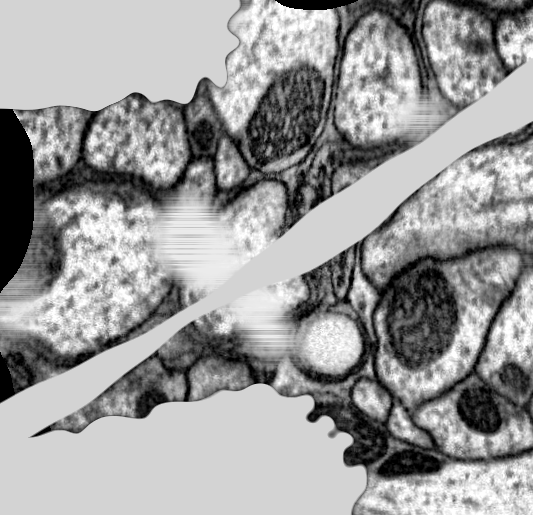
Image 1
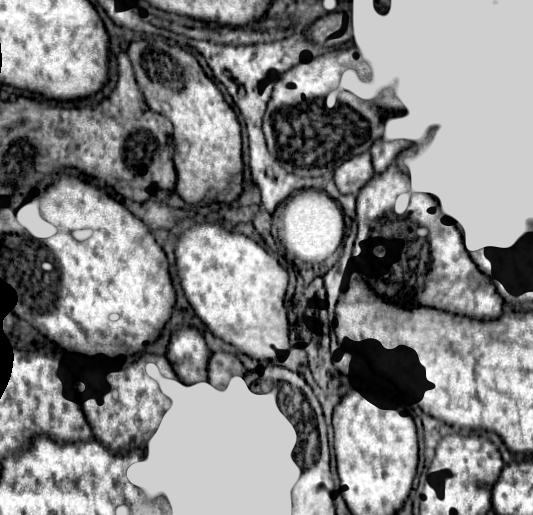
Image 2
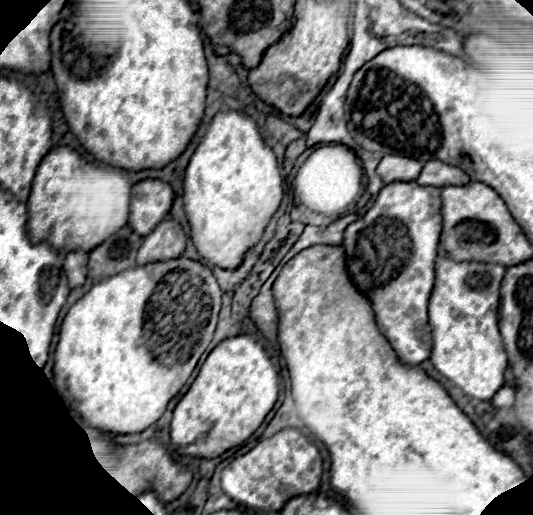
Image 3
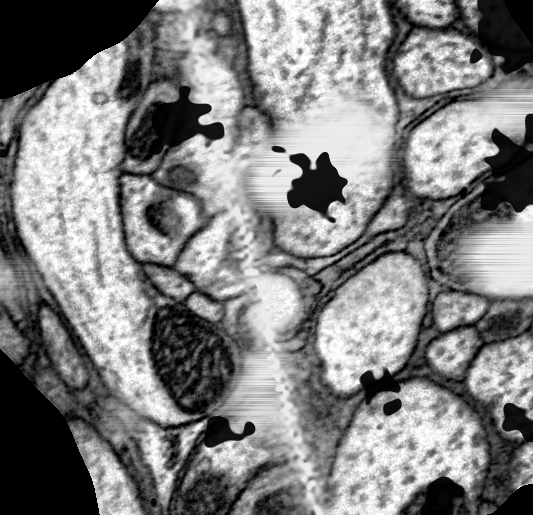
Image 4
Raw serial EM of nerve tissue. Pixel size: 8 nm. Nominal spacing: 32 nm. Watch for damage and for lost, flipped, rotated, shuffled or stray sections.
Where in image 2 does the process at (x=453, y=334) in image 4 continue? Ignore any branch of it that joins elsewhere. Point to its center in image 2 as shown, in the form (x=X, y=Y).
(x=188, y=353)

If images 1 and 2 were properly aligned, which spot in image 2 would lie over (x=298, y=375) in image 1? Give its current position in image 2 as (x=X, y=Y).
(x=282, y=191)

